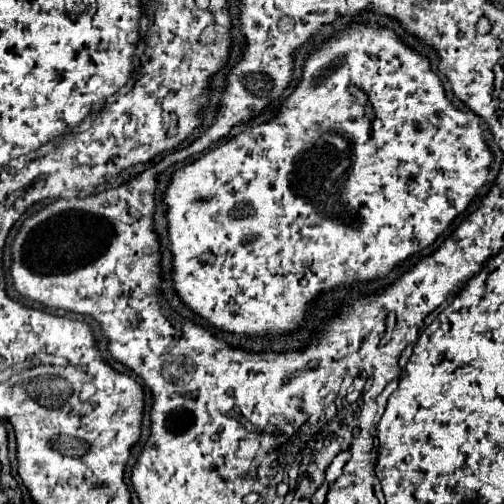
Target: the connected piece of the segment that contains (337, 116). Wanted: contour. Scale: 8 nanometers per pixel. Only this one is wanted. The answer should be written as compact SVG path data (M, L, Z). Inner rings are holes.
M350 25L340 29L334 39L320 45L306 65L304 75L296 91L284 101L278 115L264 123L246 127L238 137L212 149L192 165L178 169L172 177L164 203L168 207L168 231L170 249L174 255L174 287L182 301L202 319L216 329L232 331L236 335L260 335L280 337L292 329L298 329L308 315L310 301L322 291L330 291L340 285L352 285L388 275L396 265L432 245L436 237L466 211L478 189L488 179L488 165L492 153L482 139L482 130L476 117L458 111L444 95L438 75L430 69L430 61L406 47L394 31L378 25Z

